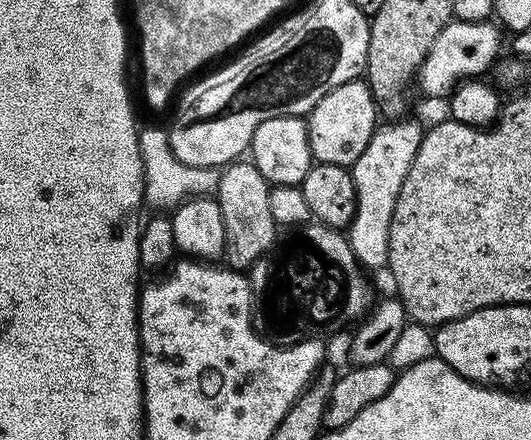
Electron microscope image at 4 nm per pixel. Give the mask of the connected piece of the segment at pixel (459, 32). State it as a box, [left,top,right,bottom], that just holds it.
[415,18,501,98]

